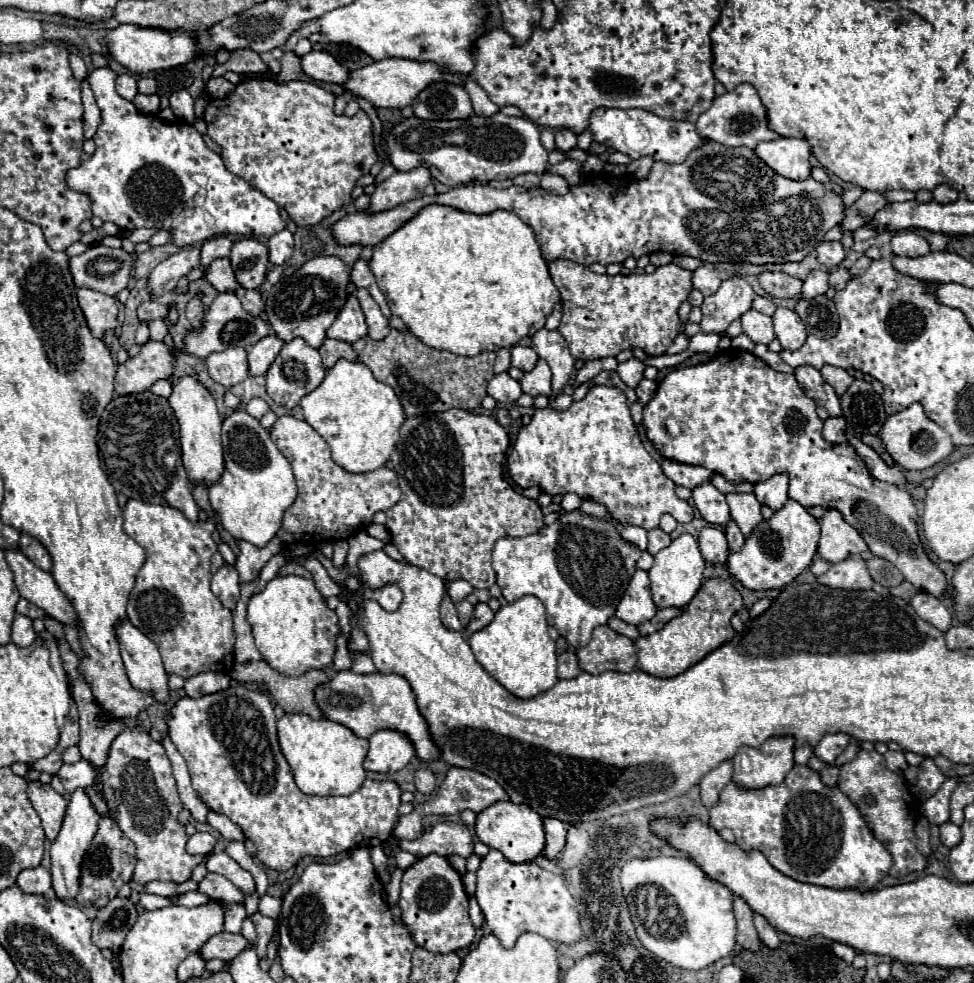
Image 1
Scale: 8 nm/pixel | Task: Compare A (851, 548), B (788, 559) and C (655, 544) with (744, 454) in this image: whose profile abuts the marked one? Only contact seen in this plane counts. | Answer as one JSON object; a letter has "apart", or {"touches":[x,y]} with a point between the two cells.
{"A":{"touches":[851,525]},"B":{"touches":[798,503]},"C":"apart"}

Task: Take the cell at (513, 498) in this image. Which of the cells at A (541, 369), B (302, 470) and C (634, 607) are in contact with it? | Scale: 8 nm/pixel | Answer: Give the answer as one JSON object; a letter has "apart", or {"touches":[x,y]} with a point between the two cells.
{"A":"apart","B":{"touches":[399,489]},"C":"apart"}

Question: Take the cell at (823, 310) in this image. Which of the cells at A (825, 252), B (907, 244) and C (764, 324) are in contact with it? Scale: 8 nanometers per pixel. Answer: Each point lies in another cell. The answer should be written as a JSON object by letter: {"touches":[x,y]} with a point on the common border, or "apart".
{"A":"apart","B":"apart","C":"apart"}

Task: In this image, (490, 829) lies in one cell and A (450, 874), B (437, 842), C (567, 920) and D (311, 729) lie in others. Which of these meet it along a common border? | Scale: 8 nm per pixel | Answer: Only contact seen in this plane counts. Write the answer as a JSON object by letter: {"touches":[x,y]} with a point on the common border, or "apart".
{"A":"apart","B":{"touches":[473,834]},"C":{"touches":[509,859]},"D":"apart"}

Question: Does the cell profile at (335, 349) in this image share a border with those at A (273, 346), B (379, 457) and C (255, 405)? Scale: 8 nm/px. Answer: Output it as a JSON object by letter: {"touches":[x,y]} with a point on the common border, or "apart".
{"A":"apart","B":{"touches":[340,359]},"C":"apart"}

